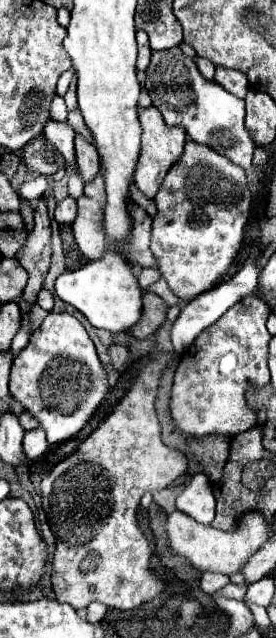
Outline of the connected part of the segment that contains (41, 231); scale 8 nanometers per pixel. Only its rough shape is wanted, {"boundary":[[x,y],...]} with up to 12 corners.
{"boundary":[[47,196],[35,208],[35,228],[17,252],[29,282],[19,300],[29,310],[51,264]]}

